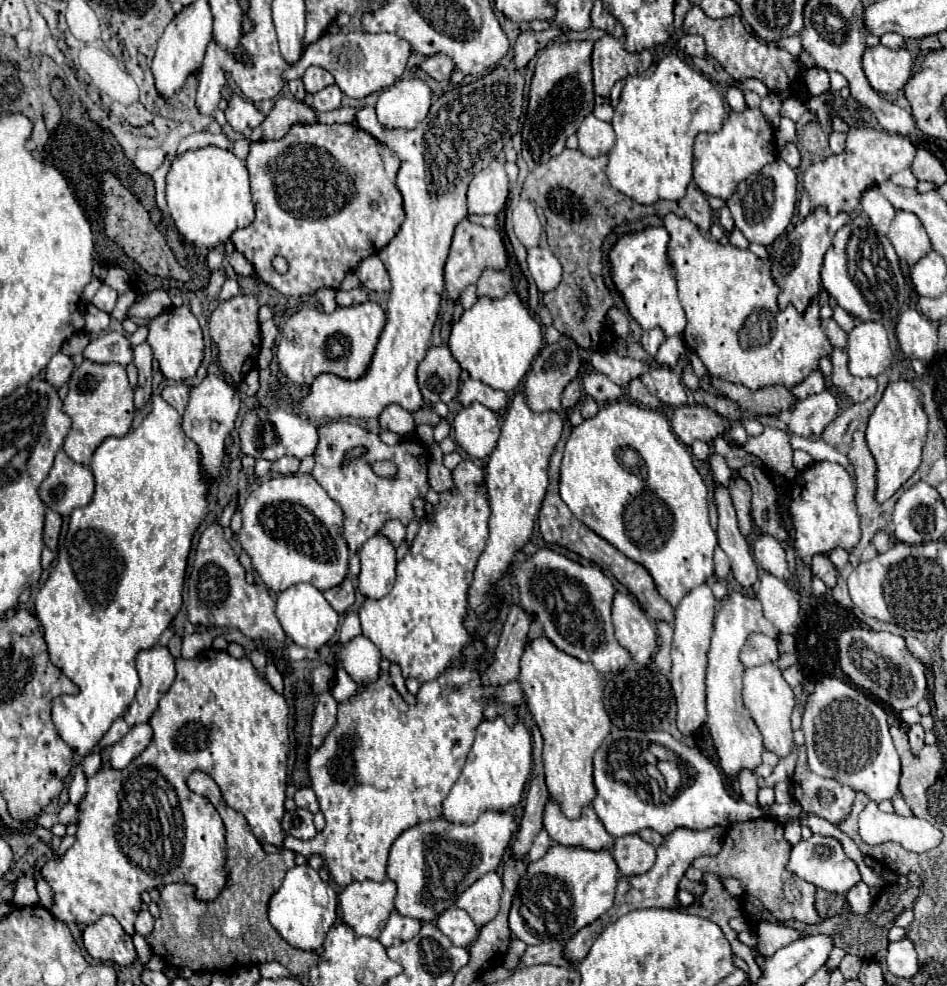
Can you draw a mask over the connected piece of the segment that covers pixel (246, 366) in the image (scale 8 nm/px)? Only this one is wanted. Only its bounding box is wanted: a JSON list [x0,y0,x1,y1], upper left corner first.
[210,295,260,383]

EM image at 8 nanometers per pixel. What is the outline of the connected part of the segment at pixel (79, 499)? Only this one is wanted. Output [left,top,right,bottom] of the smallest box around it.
[38,451,94,517]

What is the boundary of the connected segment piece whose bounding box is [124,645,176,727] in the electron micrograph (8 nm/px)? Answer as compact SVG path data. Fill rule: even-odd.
M162 645L140 651L136 655L136 669L140 675L140 687L128 715L124 717L130 727L146 723L152 717L152 713L158 709L160 697L170 689L172 681L176 679L174 657L168 653L168 647Z

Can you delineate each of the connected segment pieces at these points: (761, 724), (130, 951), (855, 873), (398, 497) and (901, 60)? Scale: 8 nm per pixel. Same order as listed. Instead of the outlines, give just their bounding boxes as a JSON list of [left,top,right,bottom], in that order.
[[742,661,794,757],[84,915,136,967],[786,835,860,895],[314,421,428,553],[862,45,912,95]]

